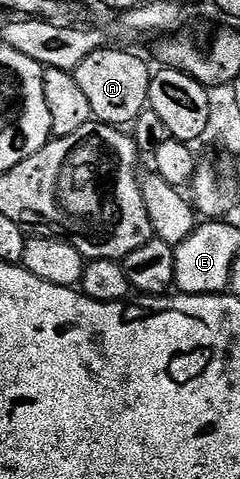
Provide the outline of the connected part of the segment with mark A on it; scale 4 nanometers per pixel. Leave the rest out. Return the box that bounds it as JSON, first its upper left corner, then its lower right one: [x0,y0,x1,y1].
[71,45,153,128]

